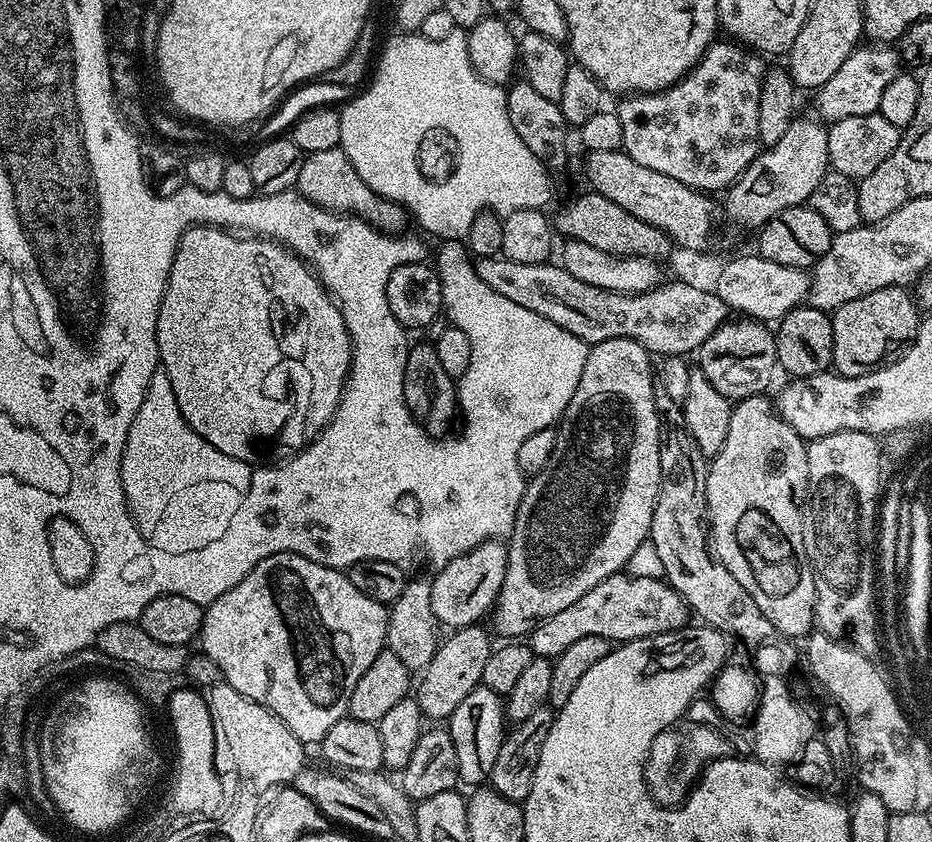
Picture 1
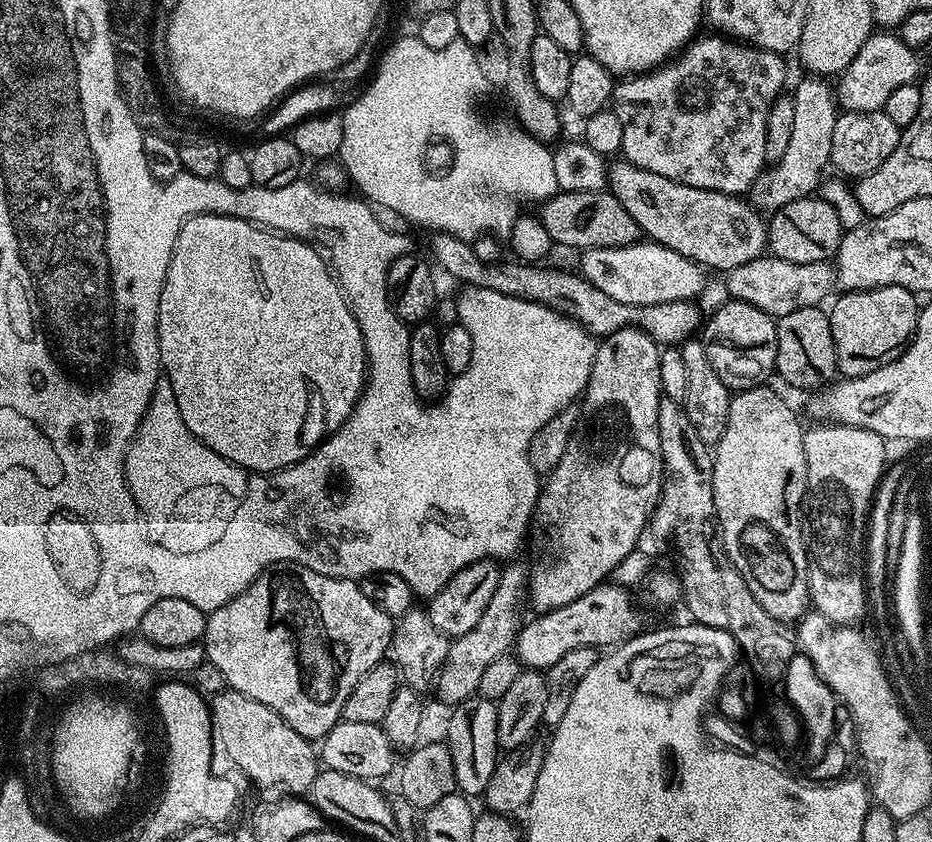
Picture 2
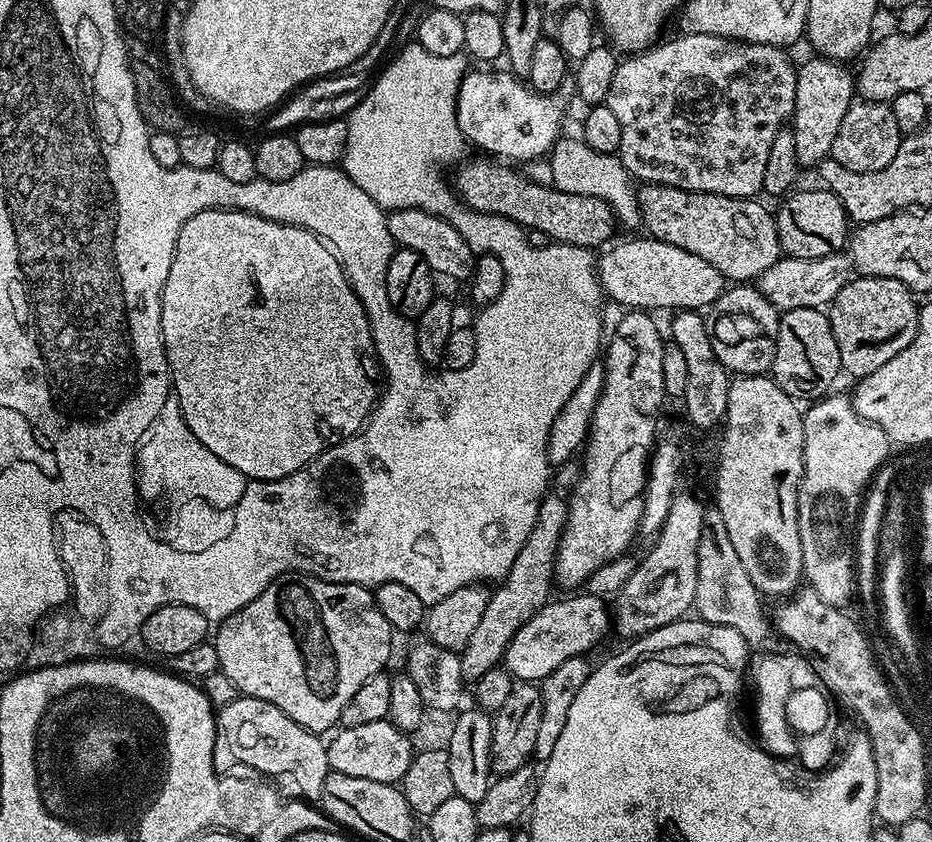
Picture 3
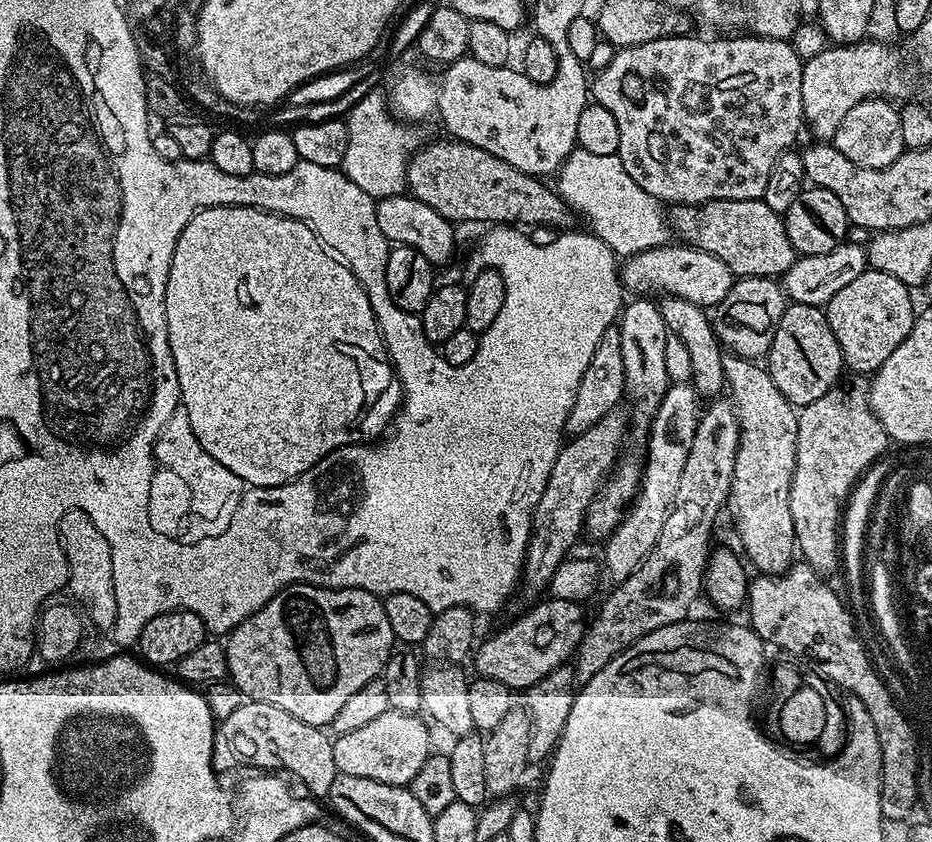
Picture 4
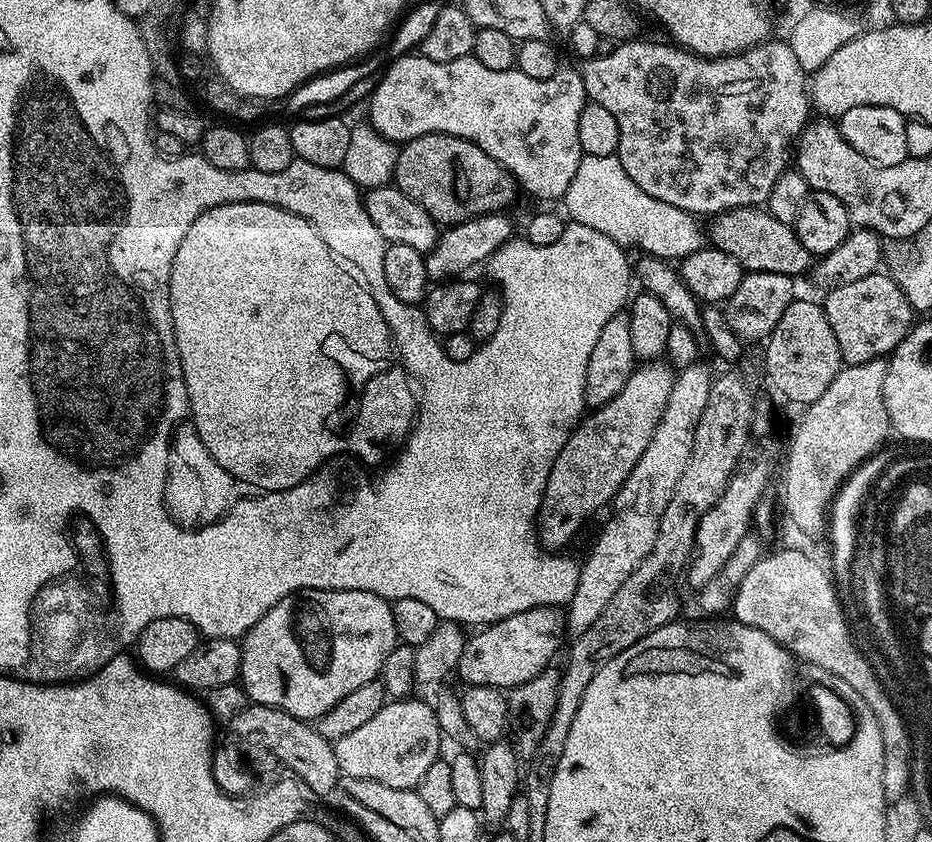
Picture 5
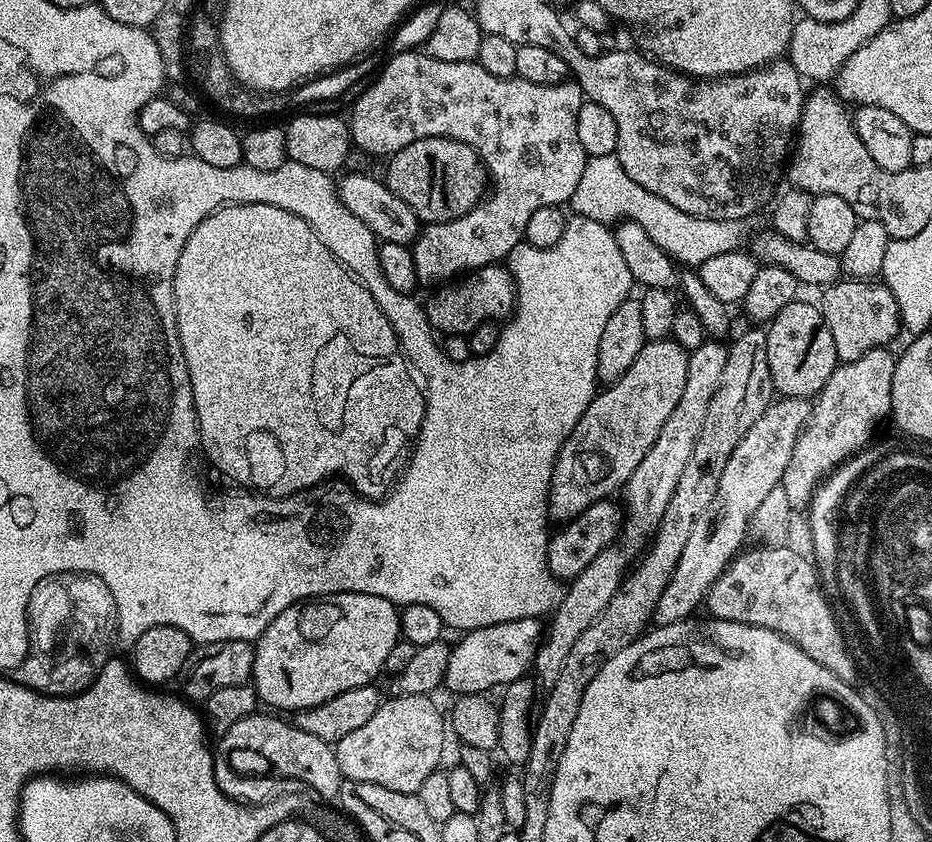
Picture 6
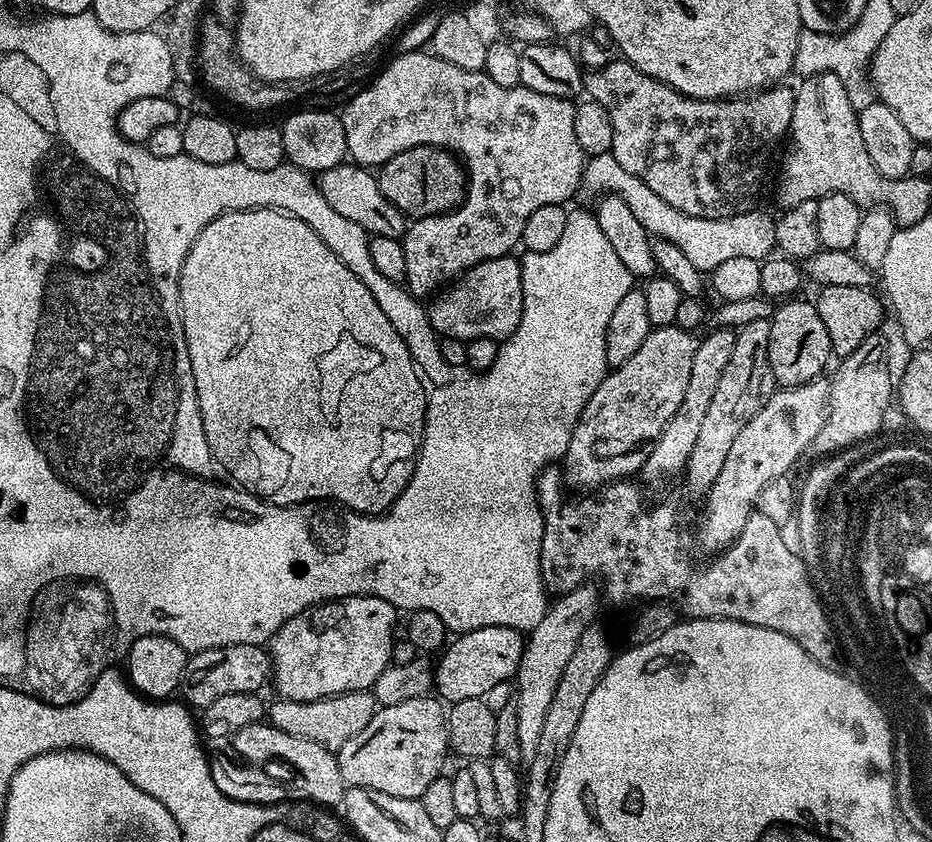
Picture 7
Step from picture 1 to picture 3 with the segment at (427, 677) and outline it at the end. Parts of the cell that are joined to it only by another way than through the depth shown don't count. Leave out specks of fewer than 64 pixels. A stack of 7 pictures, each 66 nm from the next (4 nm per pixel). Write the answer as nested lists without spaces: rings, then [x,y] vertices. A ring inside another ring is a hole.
[[[545,495],[538,518],[532,523],[522,550],[518,550],[514,558],[514,566],[510,566],[504,579],[491,589],[486,602],[486,614],[482,614],[482,622],[478,622],[474,634],[470,634],[470,642],[466,642],[464,651],[459,653],[461,674],[465,681],[475,682],[482,678],[482,674],[486,674],[486,670],[497,667],[503,661],[510,638],[514,638],[523,624],[530,622],[530,618],[534,618],[534,614],[538,614],[538,610],[542,610],[542,606],[549,603],[553,595],[556,551],[560,549],[560,539],[568,521],[568,501],[563,495],[552,495]]]

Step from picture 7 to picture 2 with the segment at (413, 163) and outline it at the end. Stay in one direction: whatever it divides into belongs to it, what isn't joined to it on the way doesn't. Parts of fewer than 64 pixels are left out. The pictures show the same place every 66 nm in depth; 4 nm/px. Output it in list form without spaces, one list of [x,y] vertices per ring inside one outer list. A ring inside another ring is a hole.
[[[610,190],[593,192],[559,191],[539,205],[538,219],[546,231],[550,233],[553,245],[564,248],[610,248],[626,247],[639,241],[642,233],[638,222],[630,218],[630,214],[618,202],[618,198]]]

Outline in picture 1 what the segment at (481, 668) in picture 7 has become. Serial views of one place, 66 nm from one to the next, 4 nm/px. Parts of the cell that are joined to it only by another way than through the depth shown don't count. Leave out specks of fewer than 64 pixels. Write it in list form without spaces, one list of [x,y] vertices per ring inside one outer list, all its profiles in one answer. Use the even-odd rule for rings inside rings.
[[[617,574],[598,582],[598,586],[594,586],[594,590],[586,590],[586,594],[578,598],[578,602],[566,606],[566,610],[561,610],[559,614],[536,625],[530,633],[530,647],[537,657],[555,658],[562,654],[562,650],[566,650],[566,646],[570,646],[570,642],[578,642],[578,638],[601,636],[613,642],[641,640],[647,636],[676,632],[689,623],[688,616],[690,617],[688,604],[670,587],[667,580]]]

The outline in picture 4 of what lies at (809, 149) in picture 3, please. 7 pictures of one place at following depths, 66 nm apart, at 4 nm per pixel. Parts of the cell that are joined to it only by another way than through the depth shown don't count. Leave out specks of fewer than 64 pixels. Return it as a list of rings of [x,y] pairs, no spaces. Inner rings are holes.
[[[865,38],[859,44],[841,44],[826,46],[814,58],[804,61],[802,70],[802,106],[804,107],[804,123],[807,131],[812,131],[817,141],[830,142],[842,126],[842,118],[858,106],[860,100],[877,98],[897,98],[904,92],[904,68],[900,65],[900,56],[888,44],[879,44],[873,38]]]

